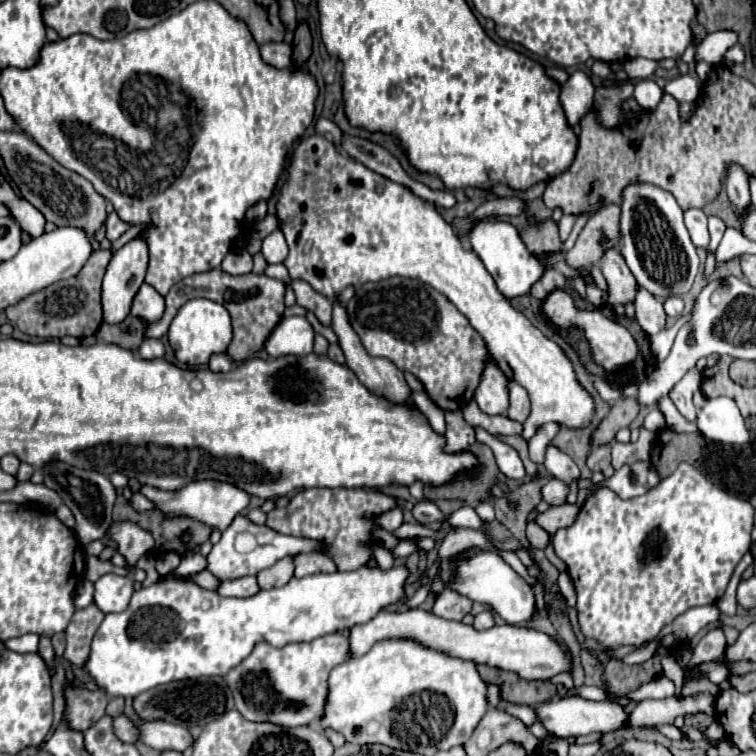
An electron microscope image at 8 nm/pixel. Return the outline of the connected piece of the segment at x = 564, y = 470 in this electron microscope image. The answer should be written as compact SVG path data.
M547 446L547 452L545 452L545 468L551 476L571 484L571 482L577 482L579 480L579 468L577 464L567 456L563 454L561 450L557 450L555 446Z

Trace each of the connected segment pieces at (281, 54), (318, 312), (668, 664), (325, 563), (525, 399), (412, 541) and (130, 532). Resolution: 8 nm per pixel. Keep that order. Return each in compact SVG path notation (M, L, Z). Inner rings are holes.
M273 42L273 44L263 44L259 48L259 54L261 54L261 60L265 64L271 64L275 68L289 68L289 52L291 52L291 46L285 44L285 42Z
M291 280L291 288L295 292L299 306L311 310L323 326L331 326L333 302L329 298L321 296L319 292L313 292L313 288L309 288L309 284L305 284L305 280Z
M672 655L663 656L661 658L661 664L663 669L663 675L670 678L673 681L676 687L675 697L680 700L681 688L683 685L683 668L679 666Z
M295 554L295 576L303 578L317 572L337 572L335 562L325 554Z
M509 382L509 392L511 392L511 406L507 410L507 416L517 422L525 422L529 416L529 396L523 386L517 382Z
M409 538L409 540L401 540L393 550L391 550L391 554L395 556L395 558L407 558L409 554L413 554L413 552L417 552L417 538Z
M133 522L113 524L111 536L119 544L119 554L127 560L131 570L135 570L137 560L153 548L153 536Z

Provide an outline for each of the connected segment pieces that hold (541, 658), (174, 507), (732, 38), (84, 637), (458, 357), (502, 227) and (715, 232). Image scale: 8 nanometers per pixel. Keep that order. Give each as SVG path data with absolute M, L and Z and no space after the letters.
M413 608L405 612L381 610L369 622L353 626L349 630L349 656L363 656L365 652L369 652L369 648L375 642L389 640L389 638L413 640L431 650L445 652L461 660L469 660L475 664L489 664L501 670L517 672L519 676L525 676L525 680L547 680L559 672L569 672L573 668L573 662L567 660L563 648L549 634L537 632L527 626L511 626L511 624L493 626L489 630L479 632L473 626L439 618L433 612L425 612L421 608Z
M197 480L197 482L189 482L187 486L183 486L179 490L161 490L161 488L153 488L153 486L143 486L141 492L167 518L175 518L175 516L191 518L191 520L203 522L211 528L217 528L221 532L233 522L233 518L237 514L241 514L249 506L249 494L245 490L241 490L229 482L219 482L219 480Z
M719 30L709 34L695 50L695 62L709 62L709 64L719 64L723 60L723 54L727 52L729 46L737 44L737 36L731 30Z
M87 606L83 610L77 610L65 630L67 634L67 648L65 648L65 658L81 668L85 666L87 658L89 658L89 648L91 648L91 640L97 632L97 628L101 626L101 620L105 618L105 614L95 606Z
M387 278L373 284L363 284L357 288L355 296L345 304L349 324L359 334L361 344L371 356L381 356L391 360L399 370L411 372L421 380L425 386L425 392L429 398L441 408L441 410L461 410L471 398L475 388L481 382L483 368L489 360L489 350L481 336L475 332L473 326L469 326L469 320L433 286L423 284L419 280L409 278Z
M491 220L491 222L481 222L473 226L471 232L471 246L475 250L475 254L481 258L481 262L485 264L487 272L493 276L499 292L507 298L519 298L529 294L531 286L545 274L547 266L541 264L533 254L529 254L529 250L525 248L523 240L519 238L519 230L505 222L505 220Z
M711 216L709 218L709 234L711 234L711 244L709 244L709 252L715 254L721 238L723 238L723 232L725 232L725 224L717 218L717 216Z

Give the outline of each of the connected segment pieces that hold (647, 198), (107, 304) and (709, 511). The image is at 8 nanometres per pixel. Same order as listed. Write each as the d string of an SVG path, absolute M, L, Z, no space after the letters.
M631 184L623 192L619 252L639 286L657 298L689 292L699 270L699 256L685 228L683 210L669 192L651 184Z
M135 236L131 238L125 246L121 246L115 256L111 258L105 278L103 278L103 320L109 324L119 324L121 320L125 320L125 316L131 310L131 302L133 296L137 294L137 288L143 284L145 280L145 270L147 270L147 260L149 260L149 252L147 252L147 240L143 236Z
M681 462L671 476L637 498L621 500L607 486L599 486L583 504L575 524L557 530L553 546L555 554L567 564L567 574L575 584L575 610L583 636L597 640L607 650L617 650L621 646L641 646L657 638L663 626L693 606L715 604L723 596L735 566L751 546L751 530L753 506L747 500L727 494L705 480L695 466Z

